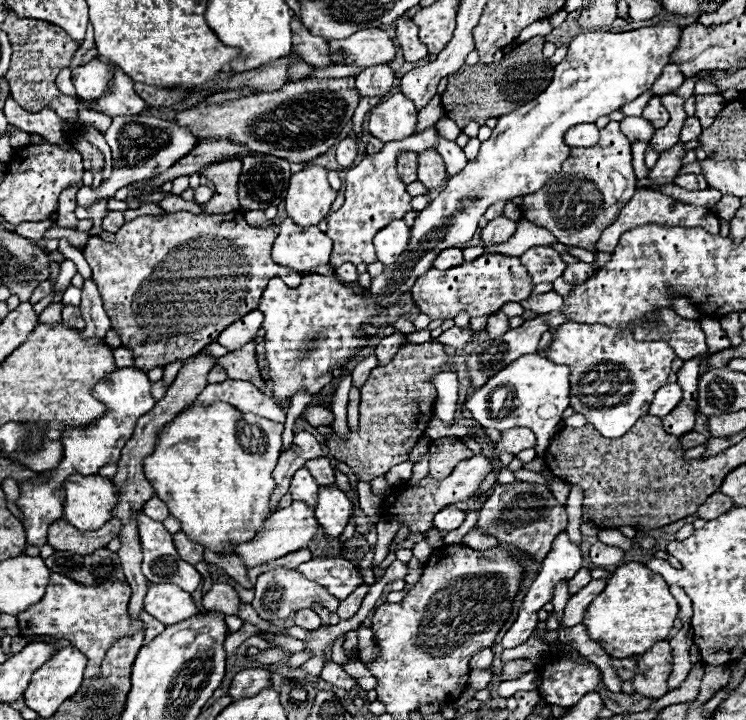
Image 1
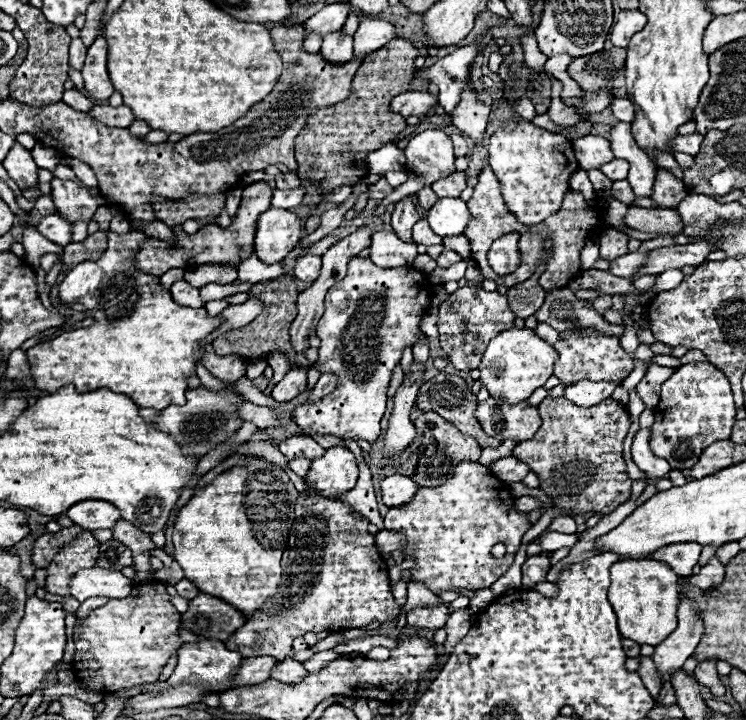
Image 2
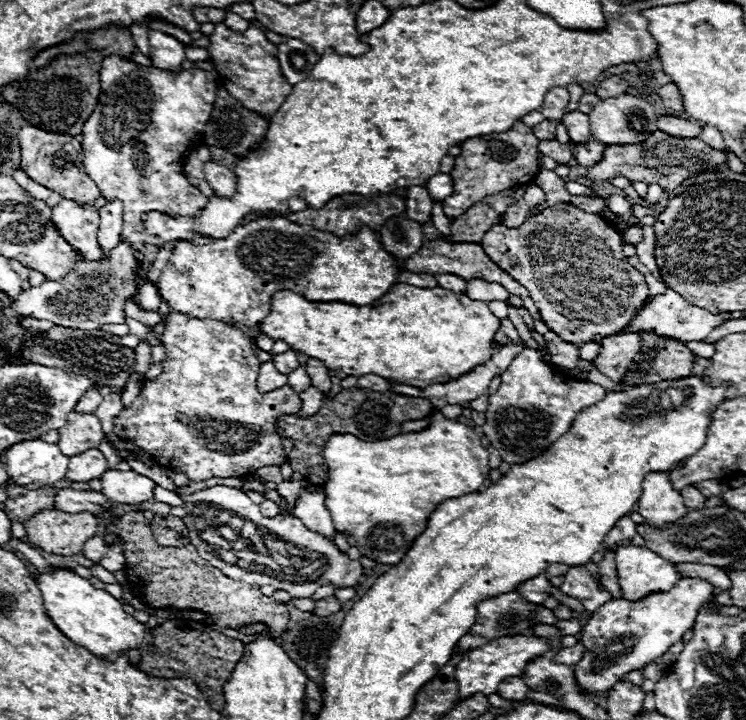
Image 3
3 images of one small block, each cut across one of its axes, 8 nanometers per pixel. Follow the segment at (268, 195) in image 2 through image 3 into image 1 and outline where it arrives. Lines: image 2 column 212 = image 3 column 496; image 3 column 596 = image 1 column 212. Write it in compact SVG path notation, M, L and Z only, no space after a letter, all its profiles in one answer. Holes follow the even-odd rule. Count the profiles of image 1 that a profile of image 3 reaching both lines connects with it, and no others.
M172 212L160 218L142 216L126 222L118 232L114 242L104 242L100 236L90 236L82 248L86 262L92 268L92 280L98 282L100 296L108 318L112 320L112 330L120 332L122 346L132 348L134 368L140 372L150 372L152 368L172 364L176 360L188 360L196 356L202 348L212 344L222 328L230 326L238 316L258 308L258 300L270 278L280 276L286 286L296 288L302 274L292 268L278 268L272 262L270 250L278 236L278 226L252 228L246 224L242 212L230 214L192 214L192 212Z

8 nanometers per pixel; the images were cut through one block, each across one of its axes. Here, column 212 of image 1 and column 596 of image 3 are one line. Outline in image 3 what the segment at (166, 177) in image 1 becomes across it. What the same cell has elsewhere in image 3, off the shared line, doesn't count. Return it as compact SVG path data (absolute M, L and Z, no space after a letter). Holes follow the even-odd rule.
M588 140L588 144L578 144L576 146L576 160L580 166L594 166L596 162L600 162L602 154L604 154L604 144L600 144L598 140Z

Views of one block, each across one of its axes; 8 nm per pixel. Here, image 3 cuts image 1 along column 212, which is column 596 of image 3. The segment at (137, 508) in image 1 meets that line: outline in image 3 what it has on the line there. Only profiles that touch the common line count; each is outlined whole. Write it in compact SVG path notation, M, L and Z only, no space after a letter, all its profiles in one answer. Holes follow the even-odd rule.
M640 334L608 336L600 342L602 350L594 364L600 372L604 372L606 376L610 376L612 380L616 380L620 384L632 358L640 352L640 344L642 344Z

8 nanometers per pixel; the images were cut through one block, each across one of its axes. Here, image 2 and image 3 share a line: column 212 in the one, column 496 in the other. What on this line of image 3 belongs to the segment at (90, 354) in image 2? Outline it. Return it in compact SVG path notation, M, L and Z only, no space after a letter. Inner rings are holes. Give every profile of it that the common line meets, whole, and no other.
M396 284L382 298L366 306L352 306L344 302L310 302L304 296L282 290L272 294L270 314L258 324L260 332L272 340L284 340L294 352L318 358L330 370L344 370L348 376L376 374L392 384L410 384L426 388L430 384L450 382L474 366L484 364L492 354L492 340L500 328L500 320L488 310L486 302L470 300L466 294L454 294L444 288L416 288L410 284Z

